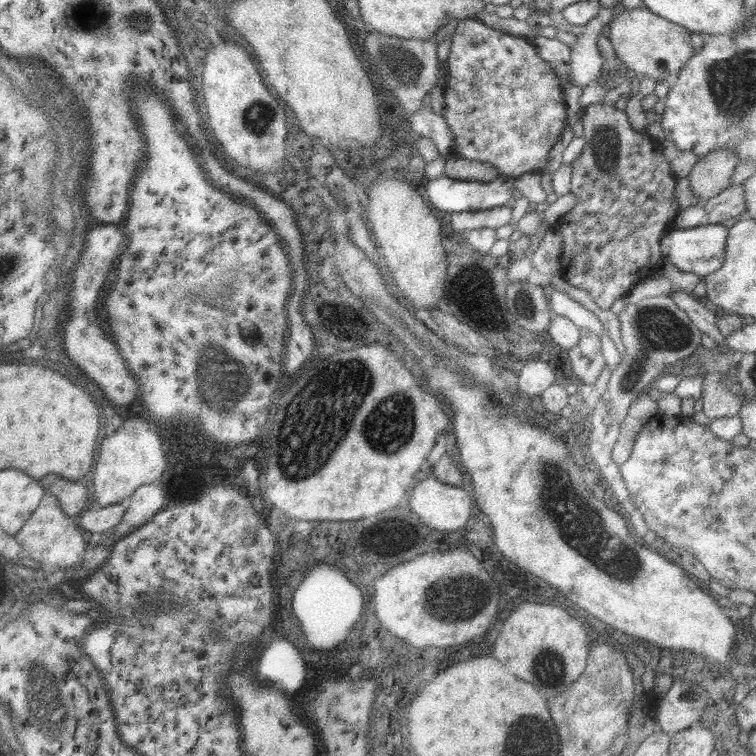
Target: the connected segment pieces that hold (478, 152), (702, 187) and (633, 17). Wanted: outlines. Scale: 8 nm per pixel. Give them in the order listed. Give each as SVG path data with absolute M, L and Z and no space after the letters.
M476 18L462 19L451 38L451 46L448 55L448 76L445 79L444 90L444 120L448 124L448 128L454 134L454 154L456 157L466 160L478 161L491 164L496 167L499 172L499 177L518 178L522 174L541 174L543 168L550 157L550 150L554 144L561 138L562 130L566 125L567 114L566 106L564 106L564 95L562 83L552 70L548 62L542 60L536 50L536 46L531 43L531 40L515 37L496 30L493 27L486 26L484 22L480 22Z
M728 147L714 149L696 161L688 179L690 189L700 198L699 204L704 204L730 187L730 178L738 161L738 155Z
M643 5L628 10L619 8L604 35L610 39L619 64L656 82L676 78L686 61L696 54L689 30L652 14Z

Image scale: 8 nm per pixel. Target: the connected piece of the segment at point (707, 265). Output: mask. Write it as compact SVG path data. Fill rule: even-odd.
M722 224L706 225L688 230L670 228L662 238L662 255L681 271L697 274L704 278L722 267L728 229Z

